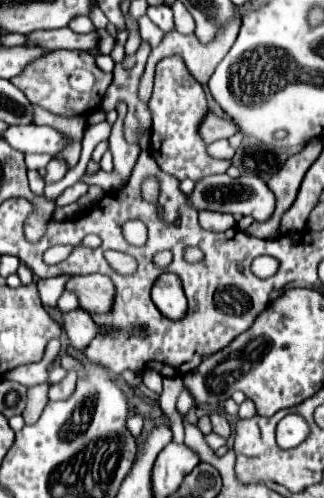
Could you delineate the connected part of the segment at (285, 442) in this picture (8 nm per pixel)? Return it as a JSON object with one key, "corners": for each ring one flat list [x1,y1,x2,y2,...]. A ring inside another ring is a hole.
{"corners":[[288,414,284,420,280,420,276,428,276,440,280,448,294,448,300,442,304,442,308,436,308,424,302,416]]}

